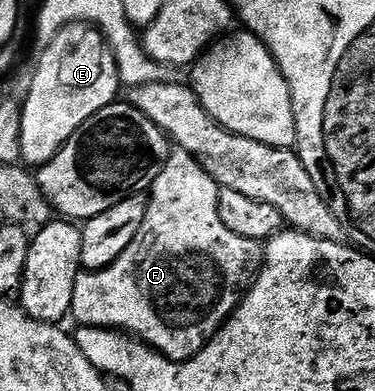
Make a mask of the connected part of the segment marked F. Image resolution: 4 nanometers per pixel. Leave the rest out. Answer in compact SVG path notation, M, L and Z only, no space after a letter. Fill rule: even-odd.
M175 149L173 153L174 155L170 159L167 157L161 163L158 175L150 183L146 215L138 229L138 237L128 244L128 248L124 248L115 257L114 263L108 268L79 273L77 280L74 282L70 314L72 318L75 318L75 323L82 326L105 327L114 332L125 332L127 335L133 336L137 341L146 343L150 349L158 351L159 354L162 354L163 357L170 359L172 362L186 362L192 356L199 354L213 340L214 333L230 319L230 315L234 313L234 309L241 302L242 295L250 289L250 283L254 281L261 267L264 254L260 249L259 243L248 240L244 236L236 236L236 232L228 232L228 228L224 228L224 220L220 220L220 212L218 211L218 192L220 187L215 182L214 177L207 174L203 166L188 152Z

